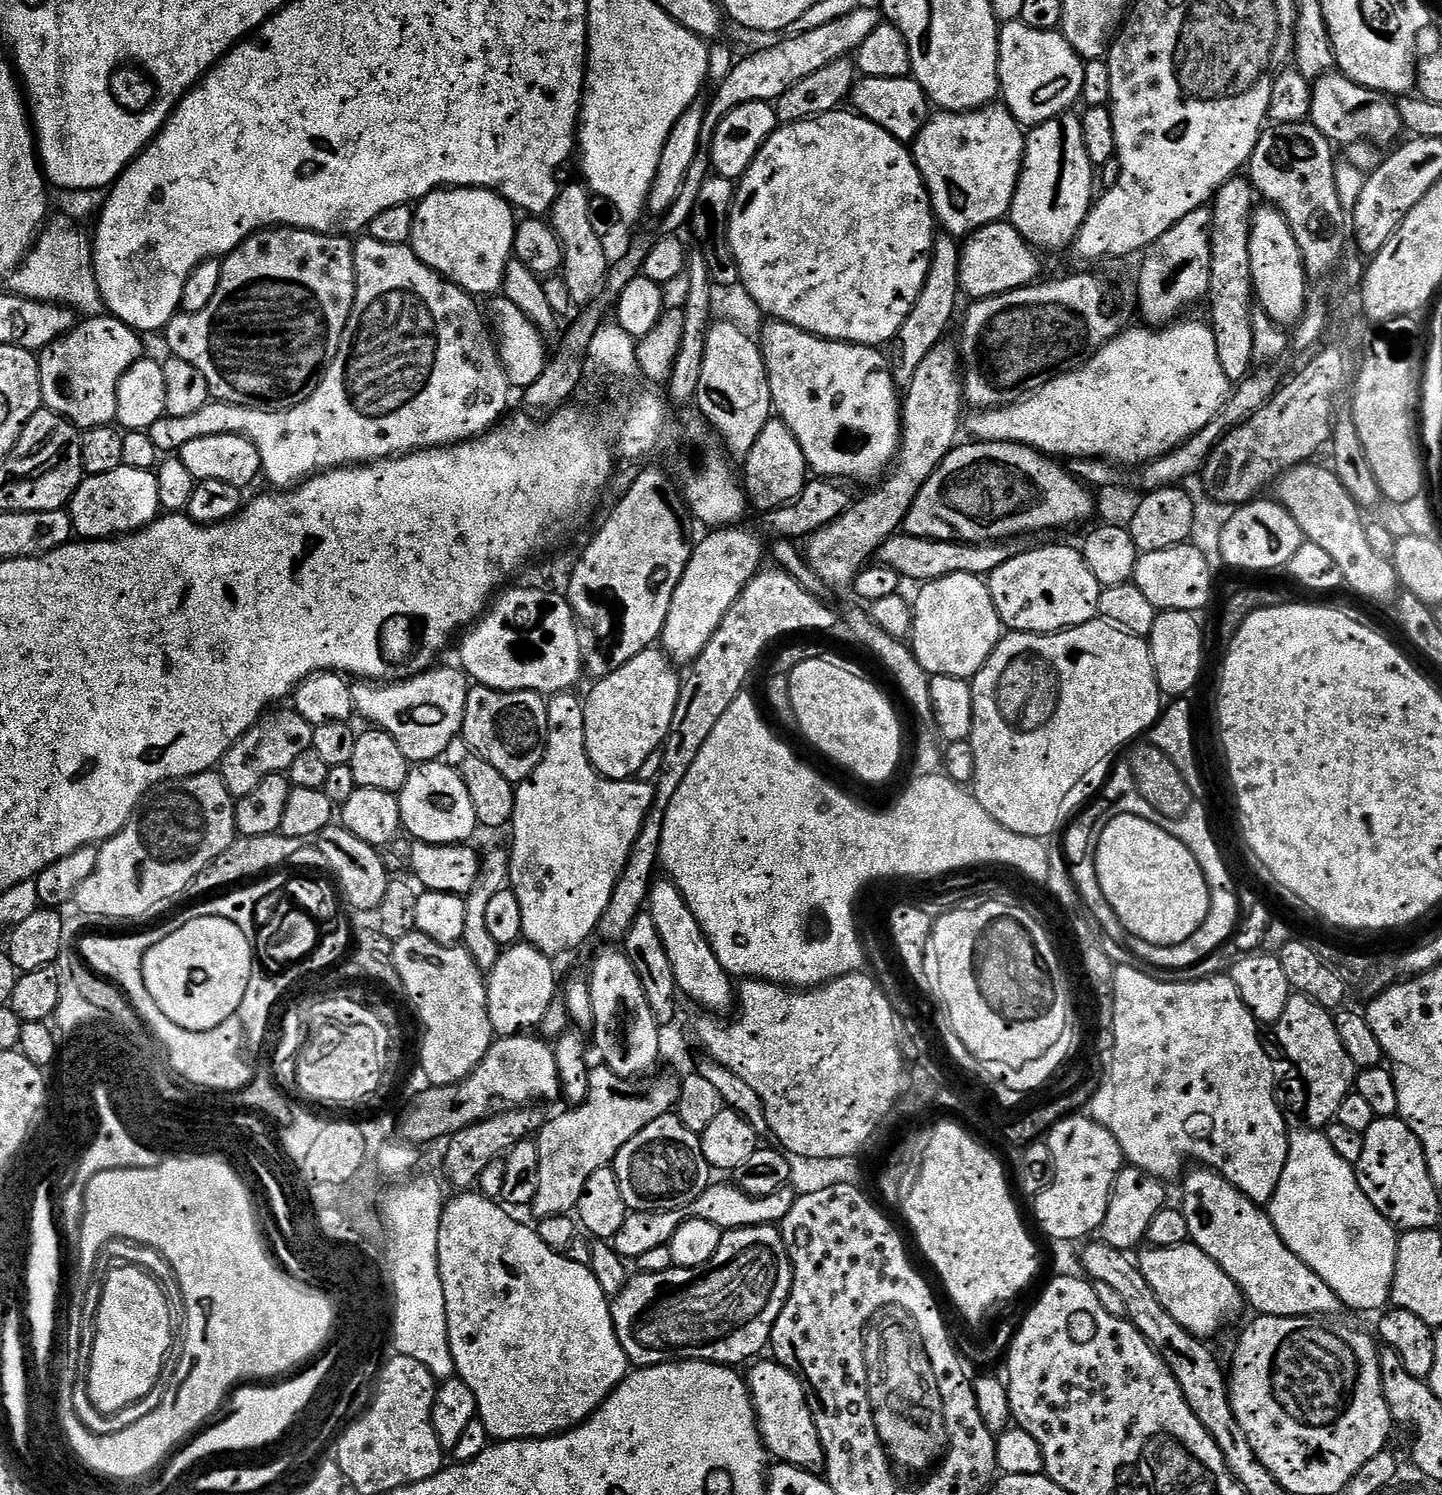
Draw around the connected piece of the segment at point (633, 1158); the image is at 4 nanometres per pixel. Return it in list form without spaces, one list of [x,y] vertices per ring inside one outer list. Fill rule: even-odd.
[[[675,1114],[654,1118],[646,1130],[638,1130],[638,1134],[618,1150],[614,1161],[622,1198],[634,1212],[669,1212],[694,1202],[709,1186],[704,1180],[707,1164],[699,1135],[686,1130]]]

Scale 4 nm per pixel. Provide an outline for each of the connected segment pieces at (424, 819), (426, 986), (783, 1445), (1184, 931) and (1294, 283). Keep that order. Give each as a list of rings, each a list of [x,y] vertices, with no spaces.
[[[429,762],[415,765],[409,771],[404,789],[398,794],[400,797],[400,823],[405,833],[409,832],[413,841],[422,844],[463,844],[471,841],[471,836],[478,832],[474,802],[470,802],[470,790],[462,782],[462,778],[448,764],[443,762]]]
[[[415,931],[394,943],[394,966],[402,988],[408,991],[420,1020],[424,1023],[424,1041],[420,1044],[420,1068],[429,1085],[456,1084],[464,1080],[484,1061],[484,1055],[494,1043],[494,1033],[488,1013],[488,985],[468,949],[455,944],[439,944],[434,938]]]
[[[767,1359],[753,1363],[749,1367],[753,1368],[746,1372],[748,1393],[752,1396],[752,1408],[760,1425],[760,1439],[764,1441],[765,1449],[776,1455],[777,1461],[819,1473],[824,1467],[824,1447],[812,1416],[813,1405],[808,1405],[809,1393],[797,1373],[777,1364],[775,1359]]]
[[[1119,816],[1111,820],[1102,830],[1102,838],[1096,847],[1096,873],[1106,902],[1110,902],[1114,914],[1118,914],[1120,925],[1129,937],[1165,948],[1186,942],[1186,938],[1206,922],[1210,894],[1202,870],[1198,862],[1194,862],[1194,854],[1190,854],[1178,838],[1154,826],[1151,818]]]
[[[1260,206],[1253,215],[1250,270],[1252,291],[1259,311],[1268,315],[1281,328],[1291,329],[1304,313],[1310,295],[1310,277],[1304,270],[1304,255],[1298,250],[1298,242],[1294,242],[1294,234],[1277,208]]]

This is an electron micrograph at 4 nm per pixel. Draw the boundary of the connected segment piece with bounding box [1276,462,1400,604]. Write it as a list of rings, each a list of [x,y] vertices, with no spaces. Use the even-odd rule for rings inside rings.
[[[1305,462],[1288,469],[1277,481],[1277,501],[1298,523],[1305,539],[1329,553],[1342,572],[1346,588],[1376,602],[1393,603],[1399,593],[1399,580],[1392,562],[1375,554],[1367,541],[1362,510],[1329,467]]]

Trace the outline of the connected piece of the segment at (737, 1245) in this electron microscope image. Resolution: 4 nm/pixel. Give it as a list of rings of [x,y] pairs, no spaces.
[[[759,1224],[753,1228],[733,1228],[724,1232],[714,1258],[702,1266],[673,1266],[662,1274],[633,1275],[611,1301],[612,1321],[622,1350],[626,1350],[633,1365],[641,1368],[671,1364],[673,1360],[710,1360],[713,1364],[740,1366],[743,1360],[755,1361],[761,1355],[759,1352],[769,1347],[774,1322],[778,1322],[791,1289],[792,1263],[779,1227]]]

